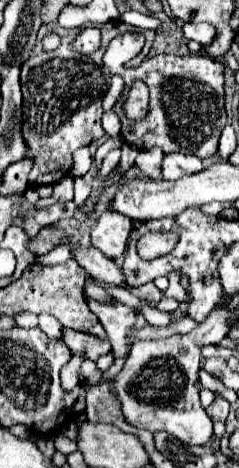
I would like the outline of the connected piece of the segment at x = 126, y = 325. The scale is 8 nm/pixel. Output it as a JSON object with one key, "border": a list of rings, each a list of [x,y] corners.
{"border":[[[84,293],[88,309],[100,319],[100,323],[104,325],[106,333],[108,333],[108,341],[112,345],[112,351],[116,357],[124,357],[128,355],[128,335],[138,329],[136,321],[146,321],[136,309],[126,307],[124,303],[112,299],[112,301],[98,301],[92,299]]]}

